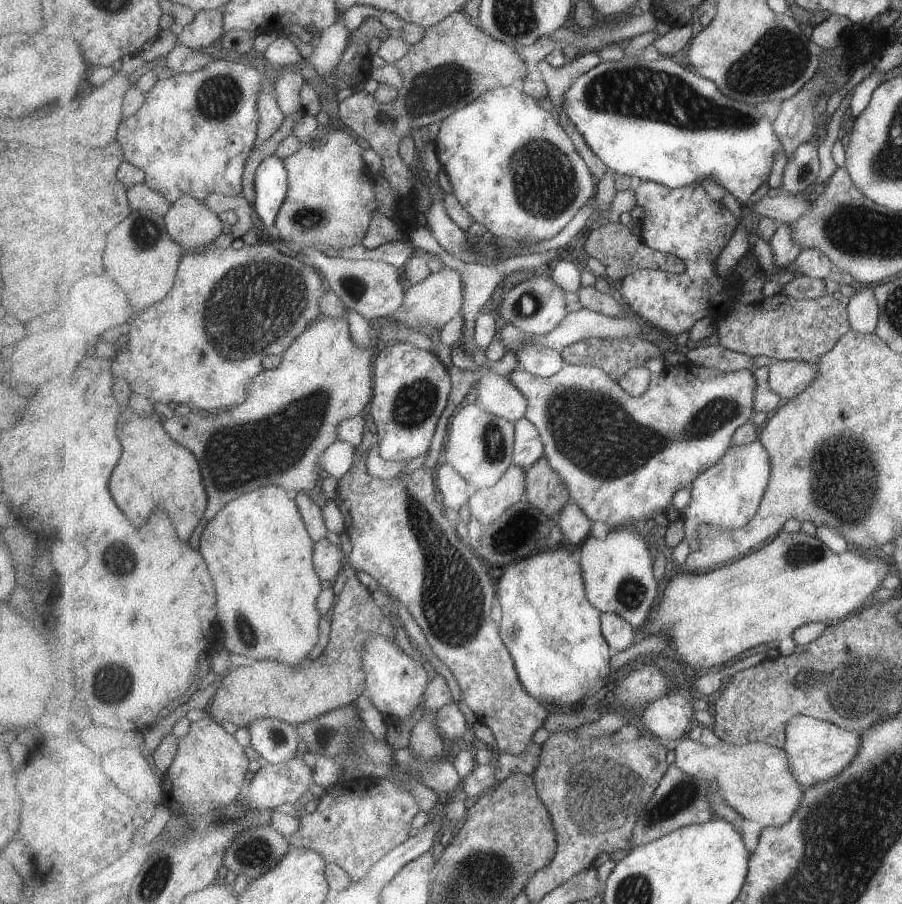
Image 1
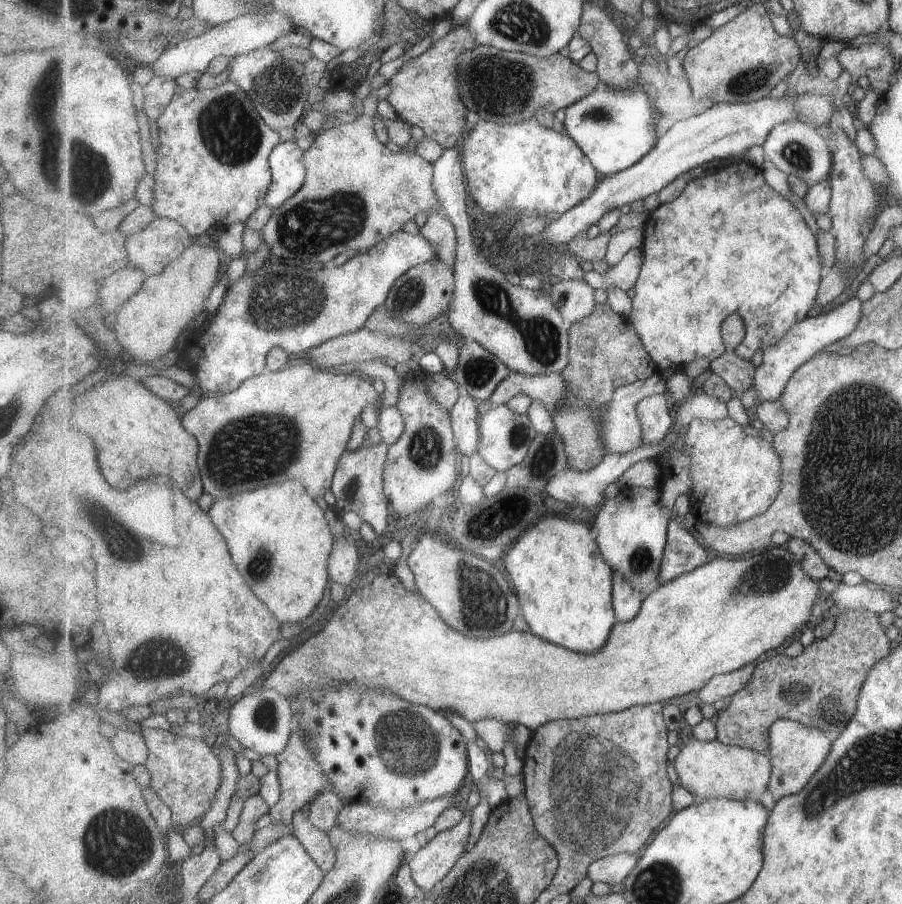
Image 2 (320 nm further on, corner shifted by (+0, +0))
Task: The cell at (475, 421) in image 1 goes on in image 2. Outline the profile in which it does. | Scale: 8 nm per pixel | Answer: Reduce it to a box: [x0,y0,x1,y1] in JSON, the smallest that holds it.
[479,404,539,472]

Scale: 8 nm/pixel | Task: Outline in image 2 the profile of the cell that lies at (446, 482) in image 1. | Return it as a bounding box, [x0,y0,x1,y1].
[450,393,481,458]

